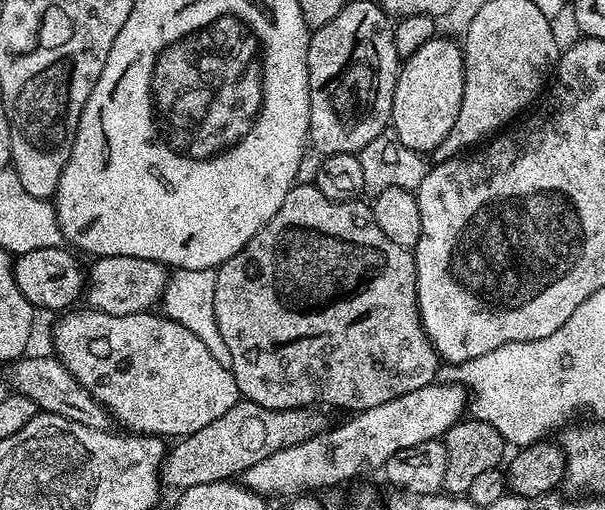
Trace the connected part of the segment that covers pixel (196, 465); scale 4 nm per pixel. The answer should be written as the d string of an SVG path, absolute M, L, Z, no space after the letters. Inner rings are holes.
M241 399L234 407L230 407L230 411L226 411L226 415L214 419L214 423L206 423L202 431L179 438L173 444L176 446L173 449L171 446L165 452L163 484L175 491L183 491L190 487L202 487L202 483L239 478L245 469L254 467L254 463L262 463L262 459L274 455L274 451L300 445L324 432L326 422L319 411L316 407L271 409Z

